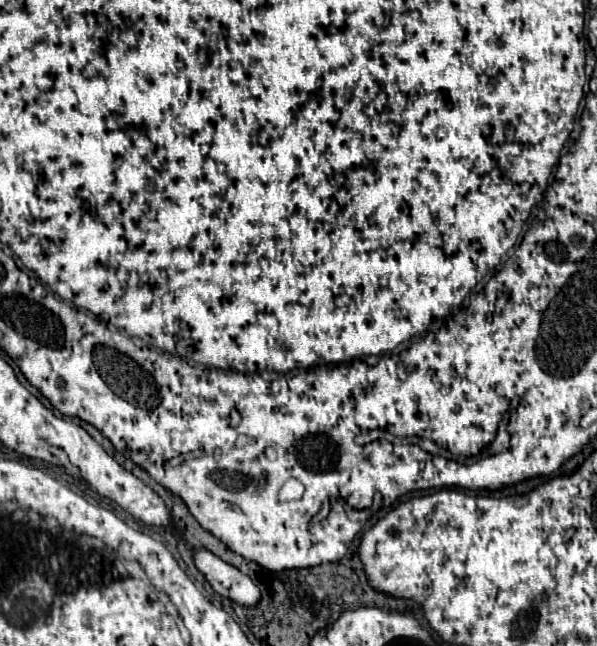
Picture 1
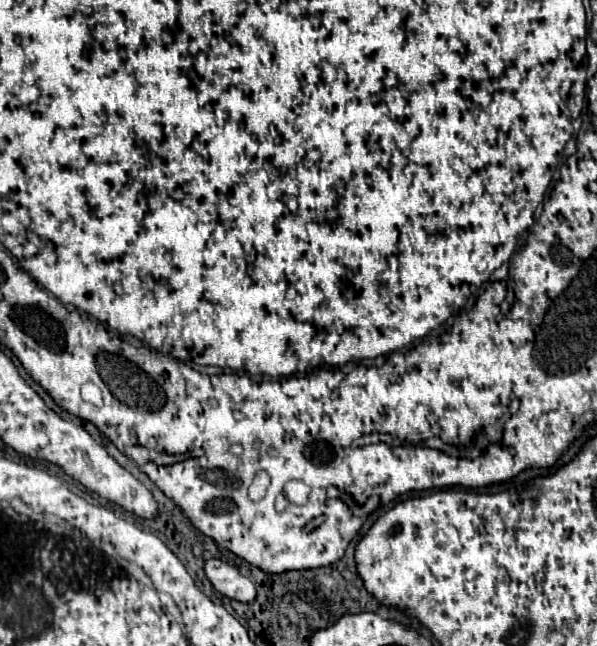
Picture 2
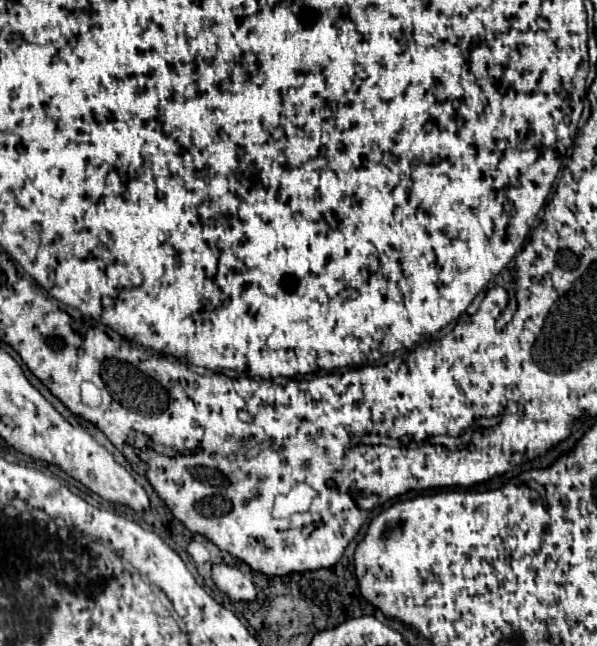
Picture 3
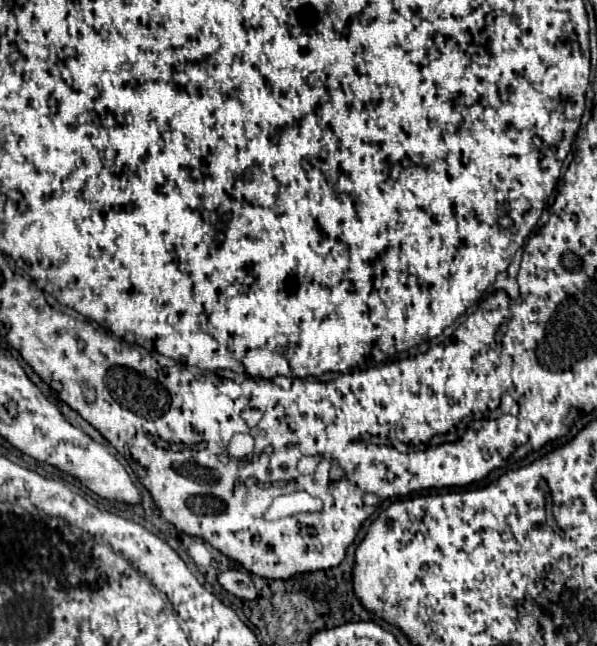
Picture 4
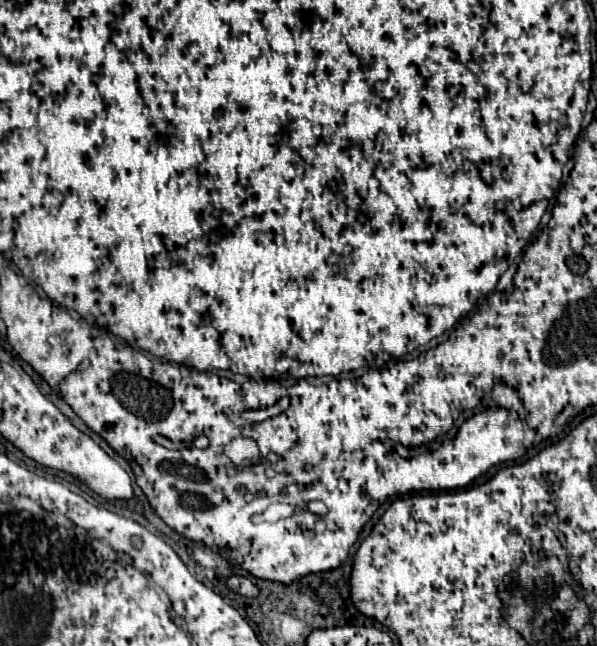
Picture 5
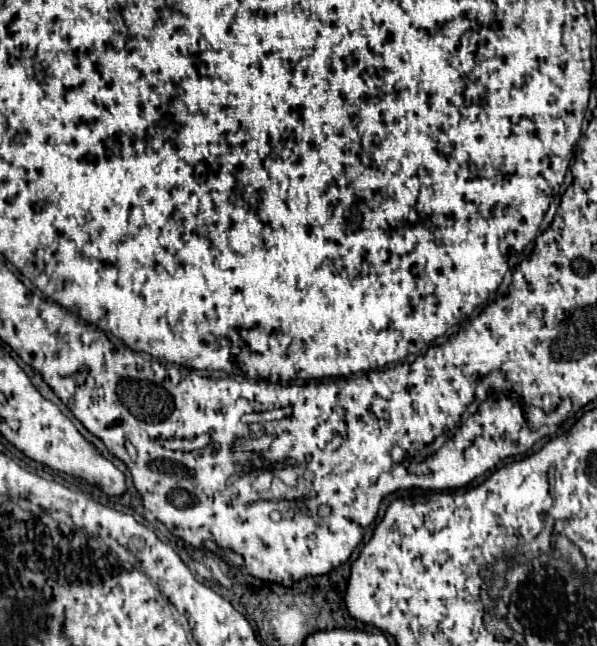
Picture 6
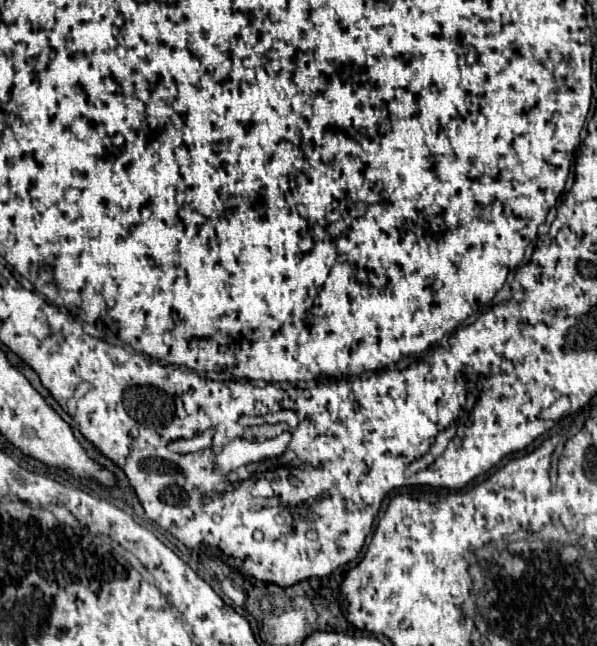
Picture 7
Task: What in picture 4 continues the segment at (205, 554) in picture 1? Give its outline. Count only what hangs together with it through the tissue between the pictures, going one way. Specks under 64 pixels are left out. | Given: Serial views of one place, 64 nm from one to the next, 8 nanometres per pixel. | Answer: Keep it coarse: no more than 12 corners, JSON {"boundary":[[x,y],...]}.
{"boundary":[[224,570],[218,582],[224,590],[246,600],[256,588],[246,572]]}

